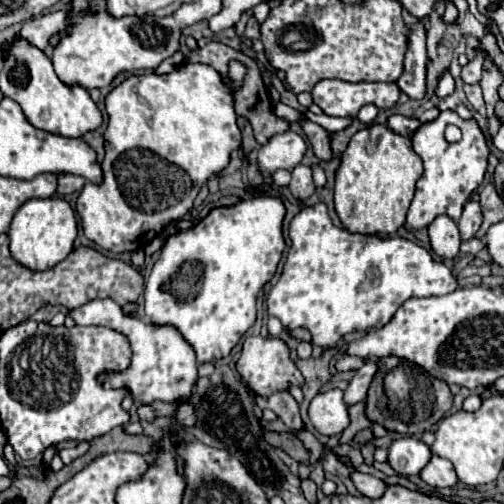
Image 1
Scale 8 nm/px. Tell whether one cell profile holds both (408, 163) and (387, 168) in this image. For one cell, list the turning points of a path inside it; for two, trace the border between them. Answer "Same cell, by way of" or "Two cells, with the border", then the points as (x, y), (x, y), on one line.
Same cell, by way of (396, 164)

